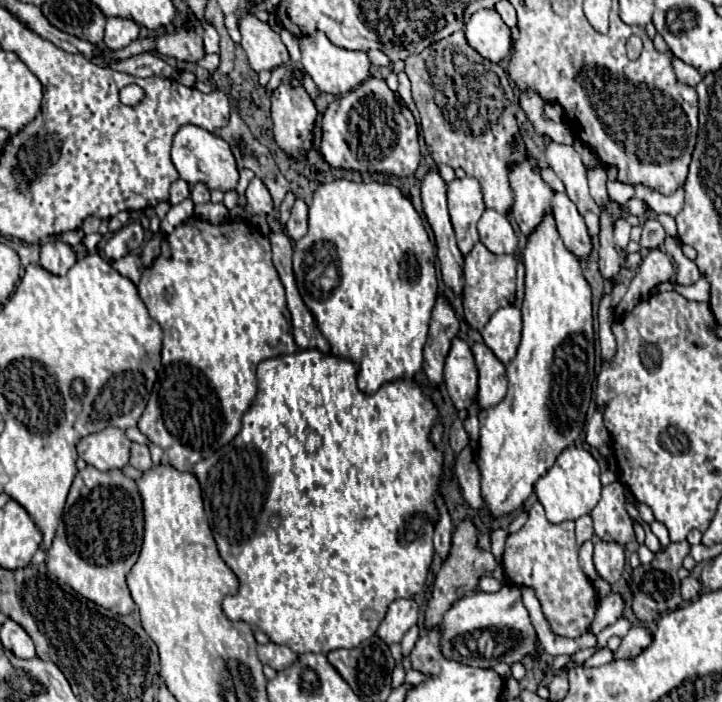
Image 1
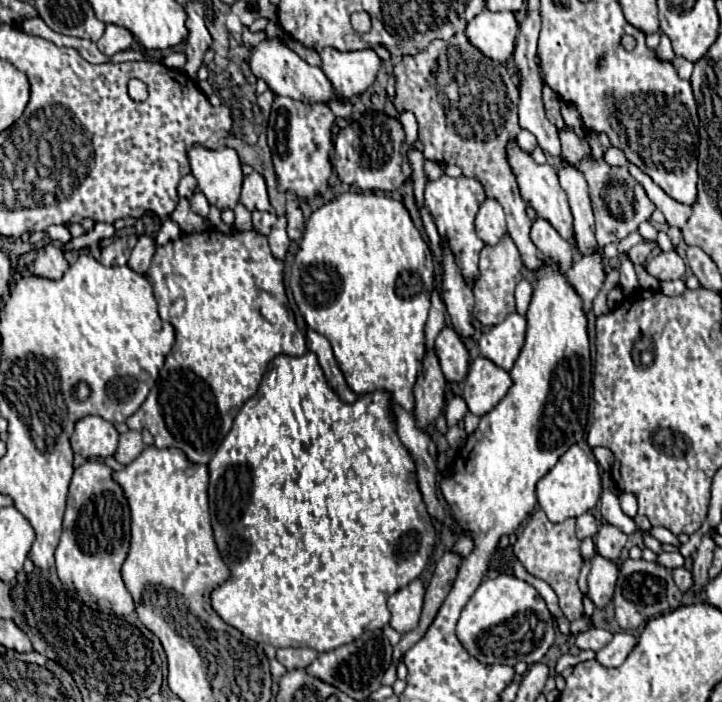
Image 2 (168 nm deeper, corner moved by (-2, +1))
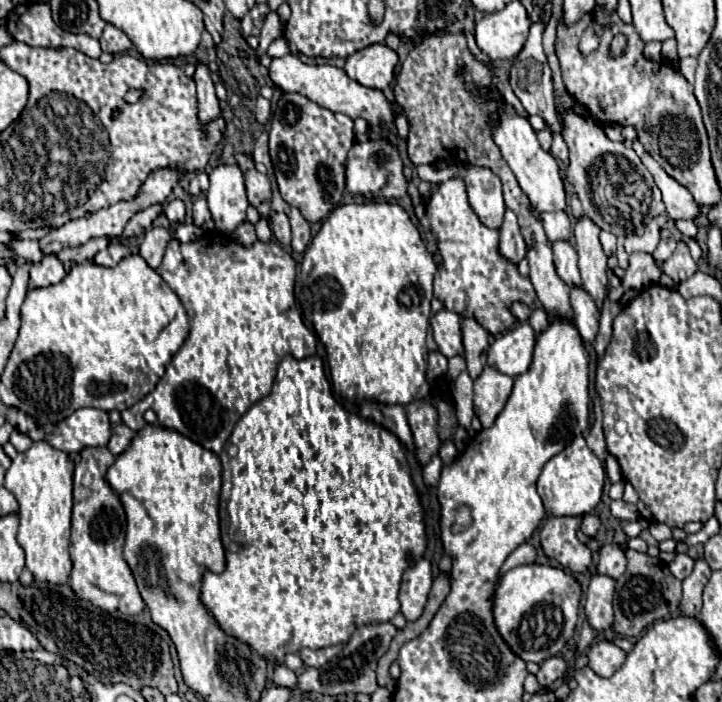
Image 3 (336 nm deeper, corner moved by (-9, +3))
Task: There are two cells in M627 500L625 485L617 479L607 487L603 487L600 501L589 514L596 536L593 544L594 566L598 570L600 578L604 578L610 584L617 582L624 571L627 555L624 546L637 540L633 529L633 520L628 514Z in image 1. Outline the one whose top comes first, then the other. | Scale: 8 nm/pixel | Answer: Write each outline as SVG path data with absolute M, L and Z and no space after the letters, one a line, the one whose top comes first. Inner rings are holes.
M619 479L603 487L600 501L589 514L596 539L617 541L622 546L637 540L627 500L625 485Z
M594 539L593 560L594 566L600 575L610 584L617 582L624 571L625 547L617 541L602 541Z

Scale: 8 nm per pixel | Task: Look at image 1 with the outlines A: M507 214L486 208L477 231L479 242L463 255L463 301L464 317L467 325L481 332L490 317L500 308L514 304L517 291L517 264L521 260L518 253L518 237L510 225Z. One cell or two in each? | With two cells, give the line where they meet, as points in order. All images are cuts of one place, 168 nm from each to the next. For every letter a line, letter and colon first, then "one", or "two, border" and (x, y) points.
A: two, border (479, 242), (490, 251), (496, 254), (510, 254), (517, 261)

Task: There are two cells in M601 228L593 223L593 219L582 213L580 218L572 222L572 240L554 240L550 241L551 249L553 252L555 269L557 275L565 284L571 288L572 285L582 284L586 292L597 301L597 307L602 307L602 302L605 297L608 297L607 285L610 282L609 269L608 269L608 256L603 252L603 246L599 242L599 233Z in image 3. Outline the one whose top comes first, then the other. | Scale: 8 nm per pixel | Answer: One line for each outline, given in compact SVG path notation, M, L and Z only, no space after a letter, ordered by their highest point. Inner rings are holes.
M582 213L580 218L572 222L572 240L575 242L576 252L578 254L578 268L581 274L582 288L589 292L590 296L597 301L597 307L602 307L602 302L605 297L608 297L607 285L610 282L608 269L608 256L603 252L603 246L599 242L599 233L601 228L593 223L593 219Z
M568 239L550 241L557 275L571 288L581 284L581 274L578 268L578 254L575 242Z

